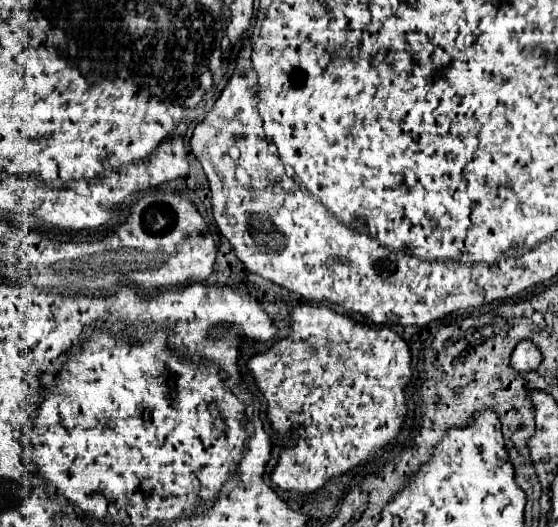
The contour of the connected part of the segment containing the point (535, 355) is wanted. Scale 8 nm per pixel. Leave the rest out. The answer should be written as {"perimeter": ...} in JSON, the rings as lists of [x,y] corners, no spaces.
{"perimeter":[[[522,340],[512,352],[512,366],[520,372],[536,368],[538,362],[542,362],[542,352],[530,340]]]}

